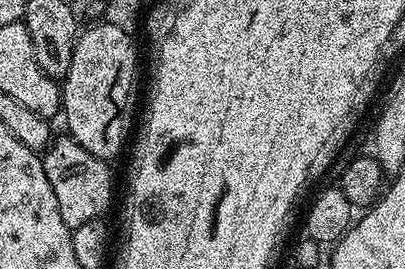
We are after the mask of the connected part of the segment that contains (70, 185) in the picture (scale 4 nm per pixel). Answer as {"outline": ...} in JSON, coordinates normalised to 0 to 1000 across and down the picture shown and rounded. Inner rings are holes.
{"outline":[[[141,509],[109,554],[101,610],[116,643],[116,673],[126,673],[136,747],[146,747],[146,807],[156,807],[170,848],[267,803],[279,755],[279,636],[262,595],[215,569],[205,539],[175,513]]]}

